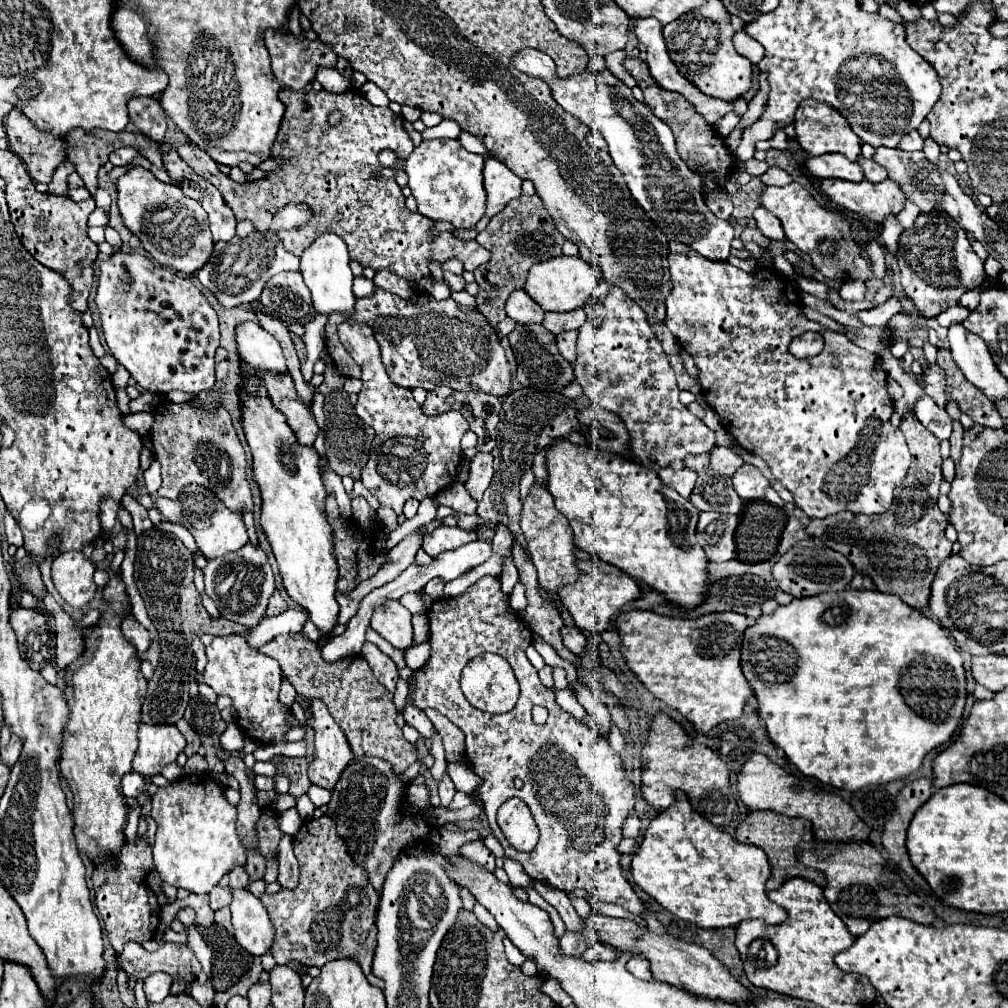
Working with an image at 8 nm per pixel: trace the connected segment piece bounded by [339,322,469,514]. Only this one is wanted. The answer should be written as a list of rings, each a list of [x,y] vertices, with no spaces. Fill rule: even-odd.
[[[357,322],[339,324],[339,338],[341,338],[341,344],[345,346],[345,350],[361,366],[361,372],[363,372],[361,374],[363,388],[359,392],[355,412],[361,416],[361,420],[367,426],[375,428],[375,448],[371,448],[371,456],[363,468],[361,482],[381,502],[381,506],[389,506],[395,510],[395,514],[401,514],[403,504],[409,498],[423,500],[429,496],[437,496],[443,488],[447,488],[449,484],[455,482],[457,468],[461,462],[461,444],[459,442],[461,442],[461,436],[469,430],[467,420],[463,420],[463,416],[459,412],[447,412],[443,416],[423,416],[421,406],[413,400],[411,390],[399,388],[397,384],[393,384],[389,380],[387,372],[383,370],[379,344],[373,336],[373,330],[367,324],[357,324]]]

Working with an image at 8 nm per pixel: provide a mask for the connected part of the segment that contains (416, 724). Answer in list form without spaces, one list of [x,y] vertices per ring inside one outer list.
[[[407,702],[407,704],[405,704],[403,718],[405,718],[405,724],[409,724],[411,728],[415,728],[423,738],[427,738],[427,740],[431,740],[431,738],[433,738],[435,728],[433,728],[431,720],[425,716],[425,712],[419,712],[419,710],[411,708],[411,704]]]

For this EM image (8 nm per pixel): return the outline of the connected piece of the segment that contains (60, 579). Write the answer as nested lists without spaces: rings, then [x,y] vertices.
[[[63,552],[53,558],[51,580],[67,604],[85,608],[85,604],[97,594],[93,572],[95,566],[83,556],[83,552]]]

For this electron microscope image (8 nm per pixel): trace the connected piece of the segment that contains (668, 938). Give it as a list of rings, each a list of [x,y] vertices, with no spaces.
[[[591,910],[589,918],[585,920],[583,932],[565,930],[565,934],[561,938],[563,954],[581,956],[591,946],[591,940],[609,944],[609,946],[617,948],[619,952],[629,952],[631,956],[643,956],[649,962],[649,968],[651,968],[651,974],[655,980],[675,984],[677,988],[679,986],[687,988],[687,992],[691,992],[695,996],[711,996],[711,998],[719,998],[719,1000],[731,1000],[735,1004],[741,1004],[741,1002],[753,998],[753,994],[747,988],[743,988],[707,948],[689,944],[671,934],[655,934],[647,928],[641,928],[637,922],[633,922],[629,918],[611,918],[611,916],[601,914],[599,910]]]

